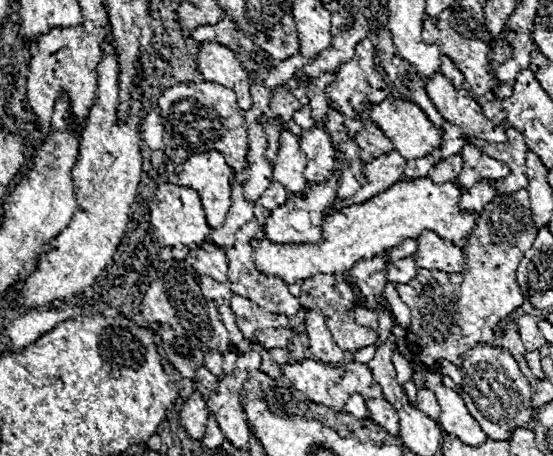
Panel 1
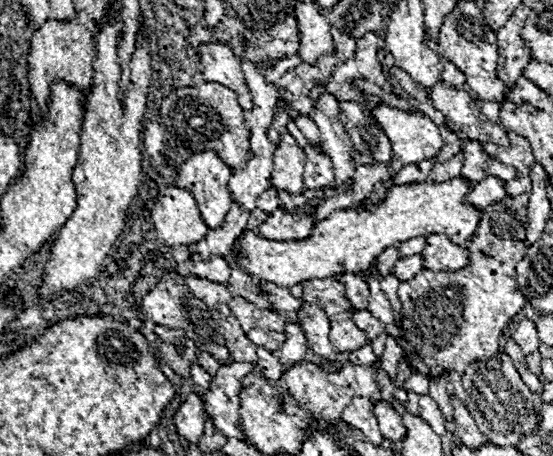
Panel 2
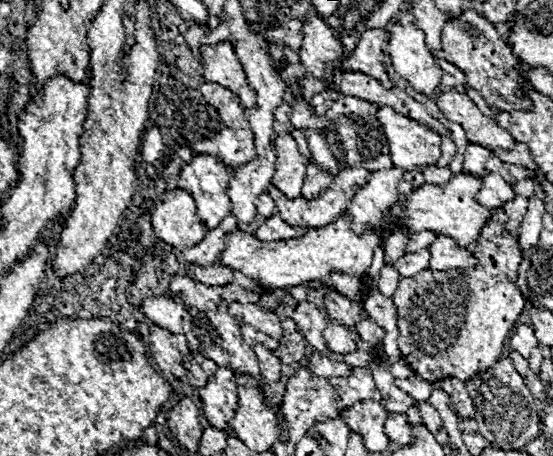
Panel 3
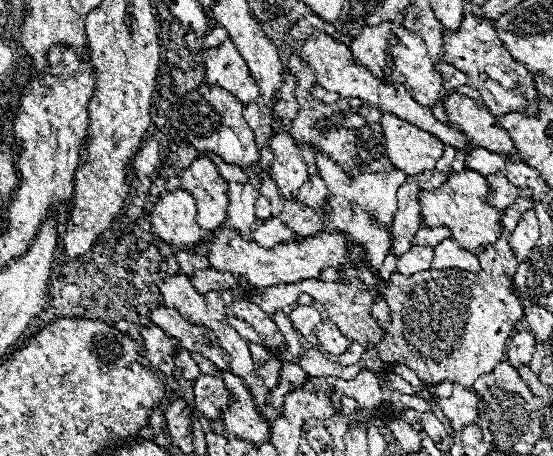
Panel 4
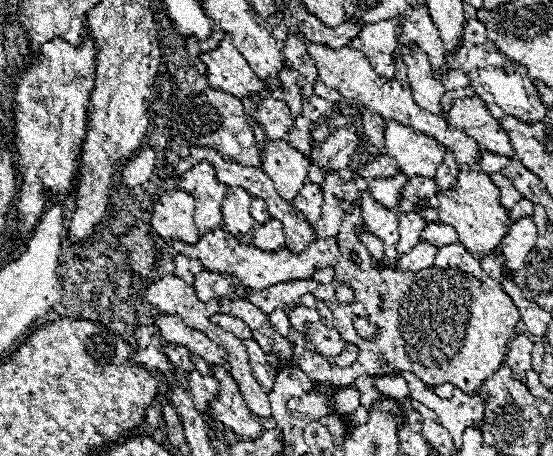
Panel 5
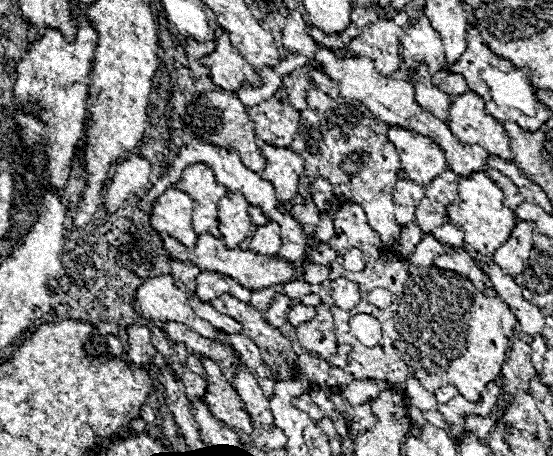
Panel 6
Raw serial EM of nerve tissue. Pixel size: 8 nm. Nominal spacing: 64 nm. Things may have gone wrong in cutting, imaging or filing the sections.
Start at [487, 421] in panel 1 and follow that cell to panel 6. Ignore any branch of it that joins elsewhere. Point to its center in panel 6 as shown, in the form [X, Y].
[523, 438]

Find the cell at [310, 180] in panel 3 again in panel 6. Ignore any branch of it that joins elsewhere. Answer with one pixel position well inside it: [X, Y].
[308, 216]

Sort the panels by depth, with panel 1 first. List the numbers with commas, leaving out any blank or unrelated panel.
1, 2, 3, 4, 5, 6

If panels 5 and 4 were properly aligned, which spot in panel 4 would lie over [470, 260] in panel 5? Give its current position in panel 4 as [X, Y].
[470, 260]

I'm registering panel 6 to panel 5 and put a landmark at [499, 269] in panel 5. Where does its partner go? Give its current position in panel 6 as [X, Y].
[499, 269]

